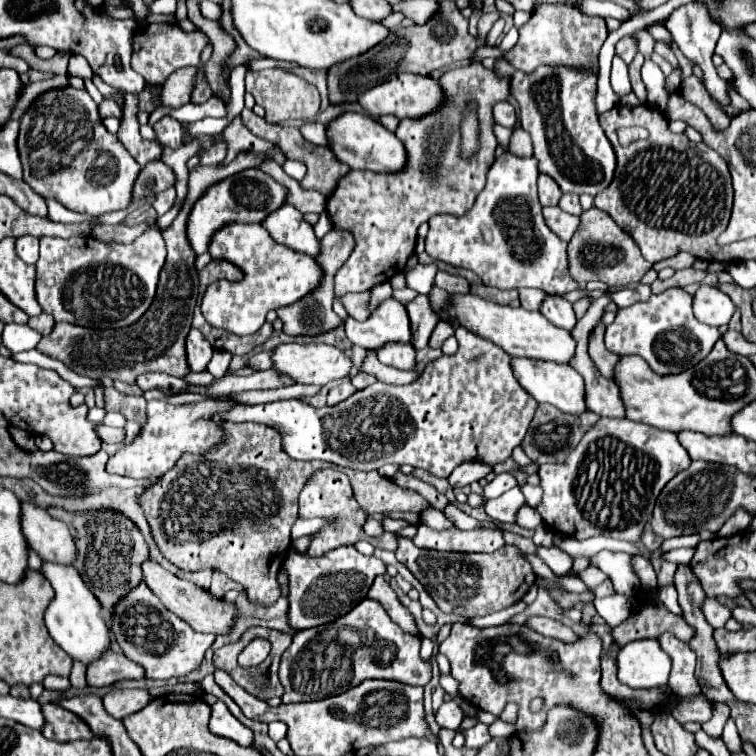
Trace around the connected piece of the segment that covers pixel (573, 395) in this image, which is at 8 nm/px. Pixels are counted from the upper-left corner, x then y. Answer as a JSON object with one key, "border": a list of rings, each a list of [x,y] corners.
{"border":[[[512,358],[514,376],[522,388],[526,388],[538,402],[548,402],[560,408],[566,414],[582,414],[586,412],[586,390],[582,376],[568,364],[550,364],[544,360],[526,360],[526,358]]]}

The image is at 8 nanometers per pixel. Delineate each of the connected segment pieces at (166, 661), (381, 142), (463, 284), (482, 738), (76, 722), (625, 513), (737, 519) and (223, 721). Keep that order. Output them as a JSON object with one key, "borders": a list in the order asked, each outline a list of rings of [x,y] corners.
{"borders":[[[[144,582],[138,584],[130,596],[118,602],[112,618],[112,632],[124,654],[132,662],[138,662],[146,670],[146,676],[154,680],[170,680],[196,670],[204,660],[204,652],[216,638],[214,634],[194,632],[184,620],[164,608],[158,596]]],[[[344,114],[328,124],[330,148],[338,160],[346,162],[354,170],[372,170],[372,172],[398,172],[408,164],[408,154],[404,144],[386,130],[380,122],[364,114]]],[[[438,272],[436,274],[436,286],[446,290],[448,294],[466,294],[468,292],[468,282],[462,276],[452,276],[448,272]]],[[[476,724],[468,730],[460,730],[464,734],[464,746],[466,748],[480,748],[482,744],[486,744],[490,740],[490,734],[488,734],[488,726],[486,724]]],[[[44,704],[42,712],[46,716],[46,728],[42,728],[42,734],[48,740],[76,742],[76,740],[90,740],[94,736],[82,718],[62,708],[60,704]]],[[[600,418],[590,432],[584,434],[580,444],[570,452],[564,464],[542,464],[538,470],[540,488],[544,490],[542,504],[536,508],[544,518],[544,524],[566,536],[584,540],[590,536],[612,536],[618,540],[638,540],[644,524],[650,520],[650,512],[656,502],[656,494],[672,480],[678,472],[688,468],[692,462],[686,448],[680,444],[678,434],[650,428],[646,424],[634,424],[632,420],[610,420]]],[[[738,510],[718,532],[718,536],[732,536],[736,532],[742,532],[748,528],[748,524],[752,522],[752,516],[748,516],[744,510]]],[[[216,702],[212,706],[210,730],[218,736],[234,740],[240,746],[252,746],[254,744],[254,732],[250,728],[246,728],[238,718],[234,718],[224,702]]]]}

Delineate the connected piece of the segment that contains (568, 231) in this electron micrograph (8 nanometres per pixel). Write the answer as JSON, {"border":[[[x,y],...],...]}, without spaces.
{"border":[[[554,206],[554,208],[542,208],[542,212],[544,212],[544,220],[550,226],[550,230],[558,238],[562,238],[564,242],[568,242],[574,236],[574,232],[578,230],[578,226],[580,226],[580,218],[578,216],[566,214],[558,206]]]}

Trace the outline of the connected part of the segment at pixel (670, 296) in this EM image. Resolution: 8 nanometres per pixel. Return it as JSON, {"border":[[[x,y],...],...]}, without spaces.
{"border":[[[670,288],[662,294],[652,294],[650,300],[646,300],[646,302],[638,302],[638,304],[618,310],[616,320],[610,326],[606,326],[606,332],[604,332],[604,344],[610,352],[614,352],[618,356],[638,354],[648,362],[648,366],[656,374],[680,374],[686,368],[696,366],[700,360],[704,360],[710,354],[716,340],[718,340],[718,330],[696,320],[694,310],[692,310],[692,294],[688,294],[682,288]]]}

